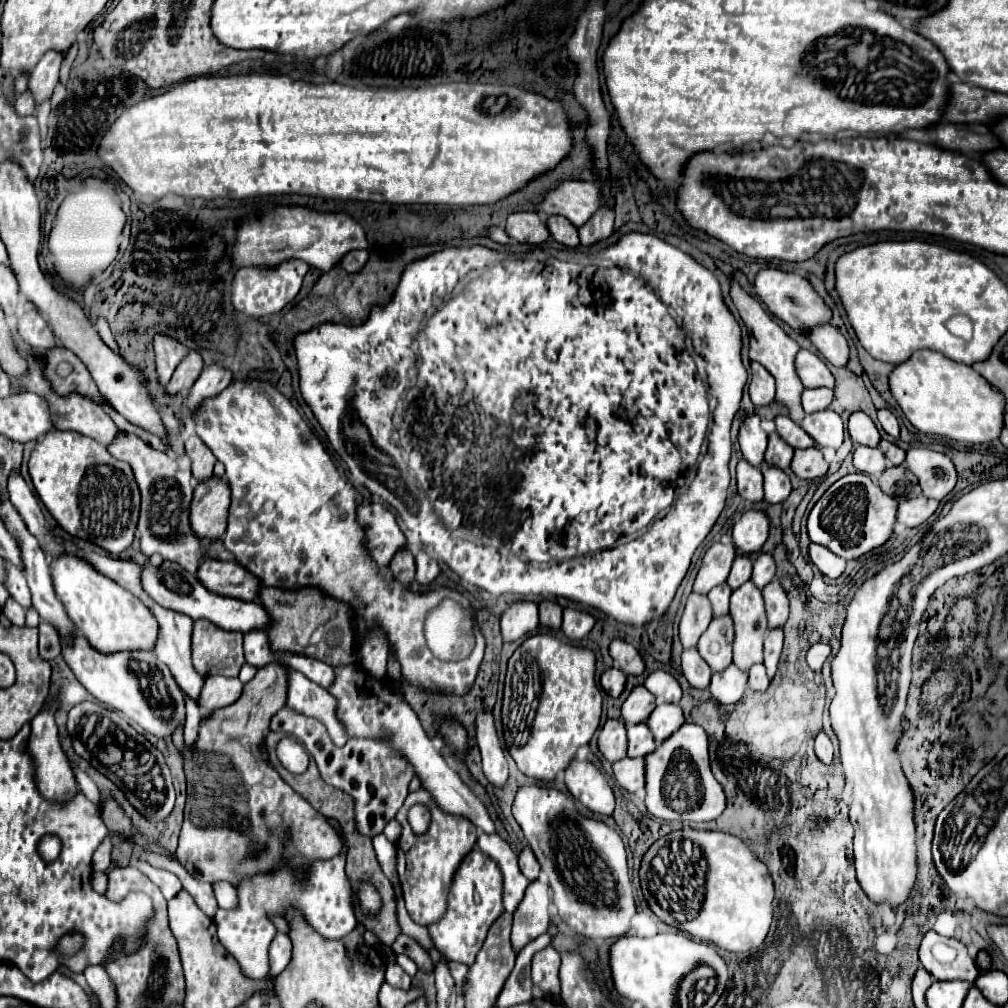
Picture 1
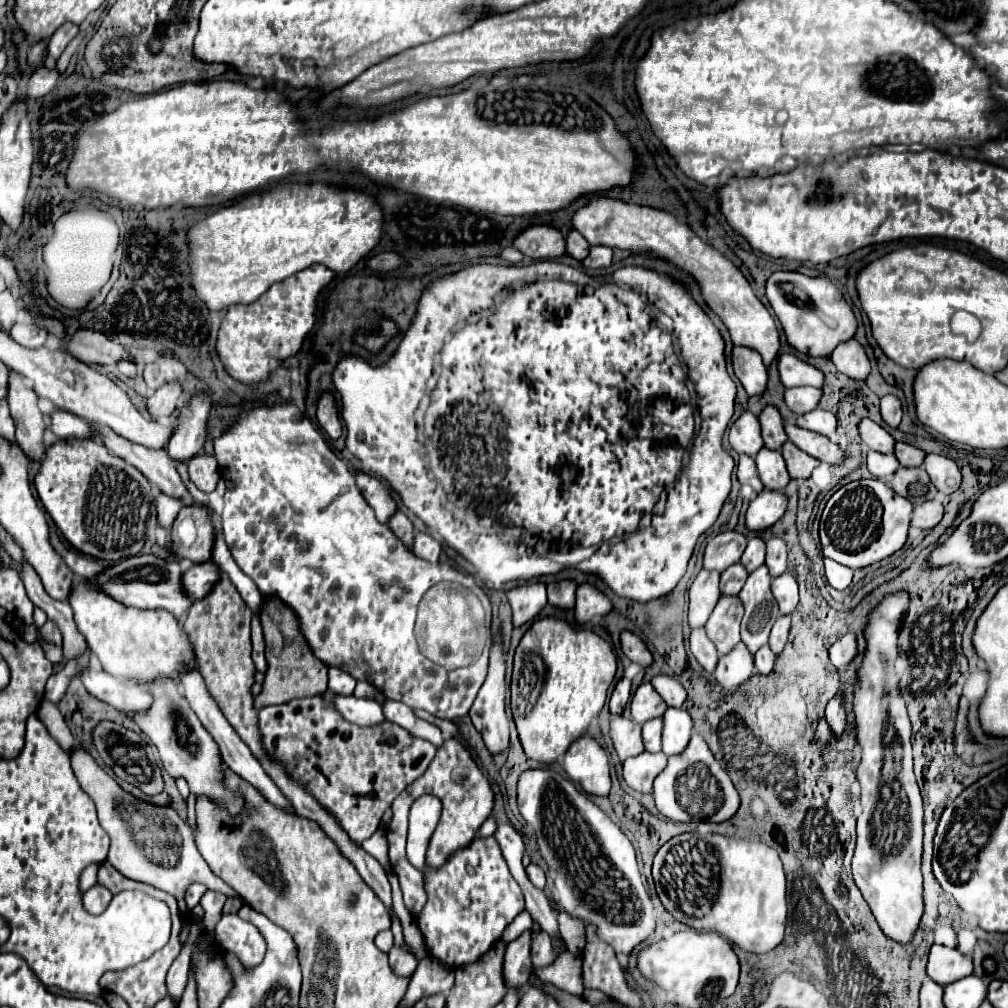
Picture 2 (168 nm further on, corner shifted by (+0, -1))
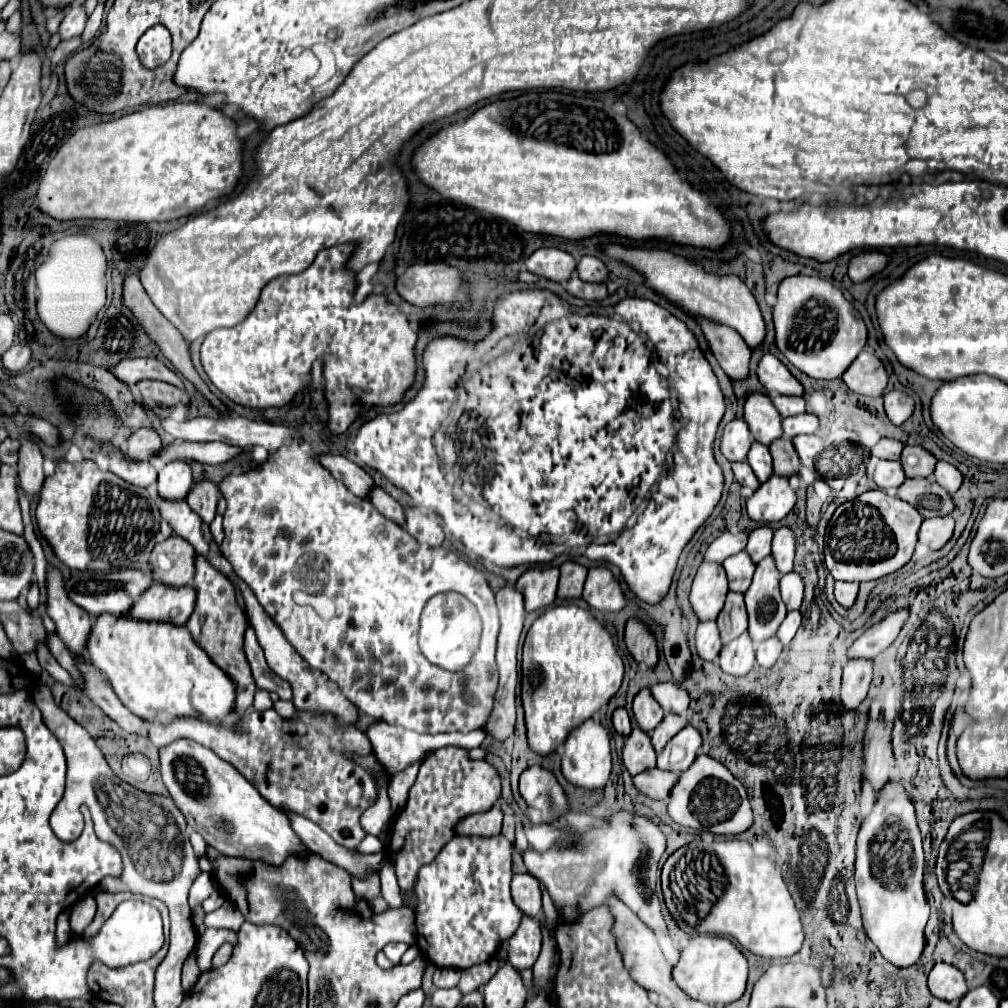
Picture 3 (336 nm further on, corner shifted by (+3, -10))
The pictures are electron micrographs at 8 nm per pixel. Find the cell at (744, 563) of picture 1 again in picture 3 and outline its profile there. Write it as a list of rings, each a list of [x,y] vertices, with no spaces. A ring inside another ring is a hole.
[[[764,526],[764,528],[756,528],[756,530],[750,534],[746,552],[748,552],[748,556],[754,560],[754,564],[758,564],[760,560],[764,560],[764,558],[770,554],[772,536],[774,536],[774,532],[772,532],[770,528],[766,528],[766,526]]]

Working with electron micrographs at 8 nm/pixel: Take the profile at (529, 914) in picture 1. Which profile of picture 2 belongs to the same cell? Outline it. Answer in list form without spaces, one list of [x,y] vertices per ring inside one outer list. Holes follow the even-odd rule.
[[[525,931],[521,937],[517,937],[513,943],[505,949],[503,959],[503,981],[509,989],[517,989],[519,993],[527,985],[531,977],[531,931]]]

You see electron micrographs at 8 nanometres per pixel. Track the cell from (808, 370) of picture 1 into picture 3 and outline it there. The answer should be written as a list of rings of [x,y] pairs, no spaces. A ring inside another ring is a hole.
[[[766,354],[758,364],[758,378],[770,394],[802,396],[804,386],[790,374],[790,370],[772,354]]]

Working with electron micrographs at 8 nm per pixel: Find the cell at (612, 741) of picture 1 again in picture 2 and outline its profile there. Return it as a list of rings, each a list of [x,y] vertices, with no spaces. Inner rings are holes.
[[[625,717],[611,719],[611,739],[621,761],[645,751],[641,739],[641,725],[635,723],[633,719],[625,719]]]

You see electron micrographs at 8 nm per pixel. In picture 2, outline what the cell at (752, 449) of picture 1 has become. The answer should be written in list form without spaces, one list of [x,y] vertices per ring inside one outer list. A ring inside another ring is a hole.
[[[745,411],[731,425],[731,429],[729,429],[729,445],[737,453],[745,453],[749,457],[755,457],[757,451],[763,447],[759,419],[751,411]]]

